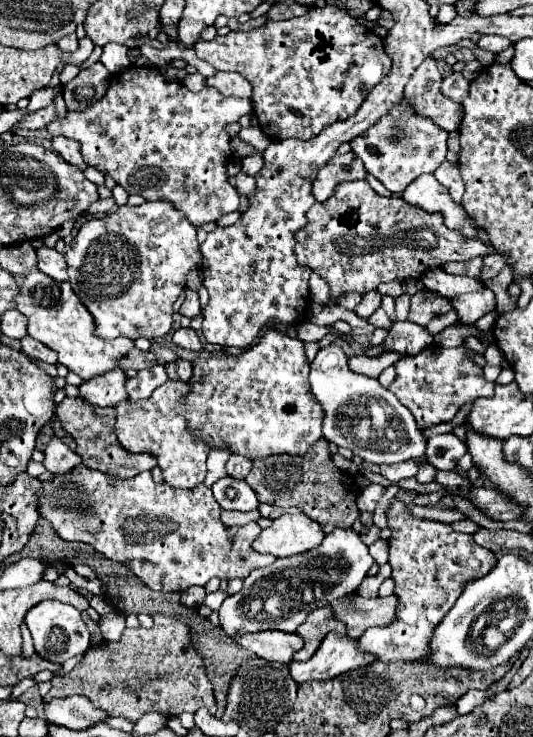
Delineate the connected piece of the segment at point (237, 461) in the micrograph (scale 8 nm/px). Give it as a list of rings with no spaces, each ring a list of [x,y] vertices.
[[[230,455],[230,459],[226,461],[226,471],[234,479],[244,479],[250,473],[250,469],[252,469],[252,461],[242,455]]]

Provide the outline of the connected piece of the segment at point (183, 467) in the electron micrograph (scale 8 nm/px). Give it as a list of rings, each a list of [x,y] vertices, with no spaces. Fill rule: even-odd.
[[[176,359],[166,365],[168,377],[166,385],[158,387],[150,399],[142,399],[136,403],[124,401],[116,405],[116,437],[130,453],[150,453],[156,457],[158,467],[162,469],[164,481],[174,489],[192,489],[206,477],[206,457],[210,453],[210,445],[202,441],[202,435],[196,429],[190,429],[182,417],[182,407],[178,405],[180,397],[190,391],[188,381],[192,377],[192,363],[186,359]]]

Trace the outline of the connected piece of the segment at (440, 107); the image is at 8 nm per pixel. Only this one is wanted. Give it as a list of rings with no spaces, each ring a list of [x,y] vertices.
[[[427,58],[410,77],[404,95],[412,99],[414,109],[418,113],[432,117],[438,126],[448,132],[456,131],[462,121],[462,105],[450,101],[440,91],[440,71],[436,69],[436,61]]]

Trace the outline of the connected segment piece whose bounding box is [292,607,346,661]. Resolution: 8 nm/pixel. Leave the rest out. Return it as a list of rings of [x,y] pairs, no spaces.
[[[322,607],[322,609],[316,609],[314,613],[310,613],[308,621],[302,623],[302,627],[298,627],[298,631],[296,631],[296,633],[304,639],[304,647],[302,647],[298,653],[294,653],[294,659],[292,659],[292,661],[308,661],[308,659],[316,653],[318,643],[320,643],[330,631],[346,633],[344,625],[334,619],[330,607]]]

